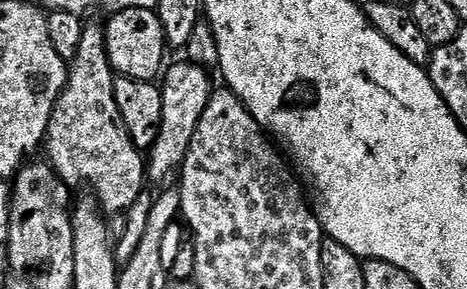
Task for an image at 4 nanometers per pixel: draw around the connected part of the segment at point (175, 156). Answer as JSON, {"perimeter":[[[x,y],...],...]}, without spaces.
{"perimeter":[[[181,61],[163,72],[162,86],[162,119],[158,135],[151,151],[146,155],[146,175],[149,180],[160,183],[179,172],[184,163],[186,153],[190,149],[190,141],[194,137],[194,129],[198,129],[198,121],[202,121],[202,113],[206,113],[206,105],[210,101],[214,84],[208,80],[209,72],[196,63]]]}

